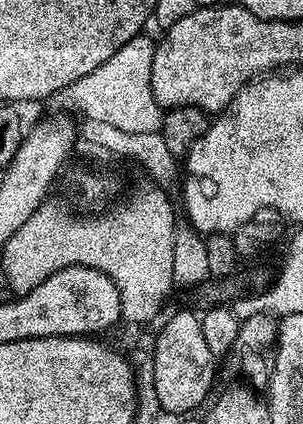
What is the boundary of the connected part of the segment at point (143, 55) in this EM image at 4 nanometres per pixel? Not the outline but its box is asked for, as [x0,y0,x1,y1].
[56,34,163,134]

